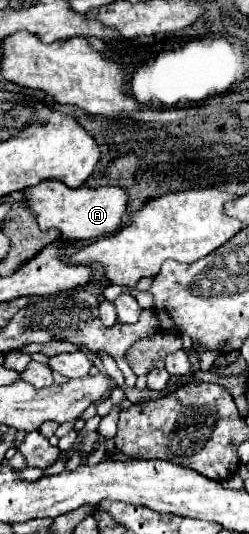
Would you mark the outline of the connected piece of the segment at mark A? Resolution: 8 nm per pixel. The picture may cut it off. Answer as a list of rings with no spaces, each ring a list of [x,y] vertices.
[[[44,181],[34,187],[26,187],[22,191],[26,195],[26,203],[30,211],[36,215],[36,221],[42,231],[56,227],[64,239],[68,241],[84,241],[96,237],[108,237],[120,229],[122,217],[128,203],[128,193],[116,187],[66,187],[60,181]]]

